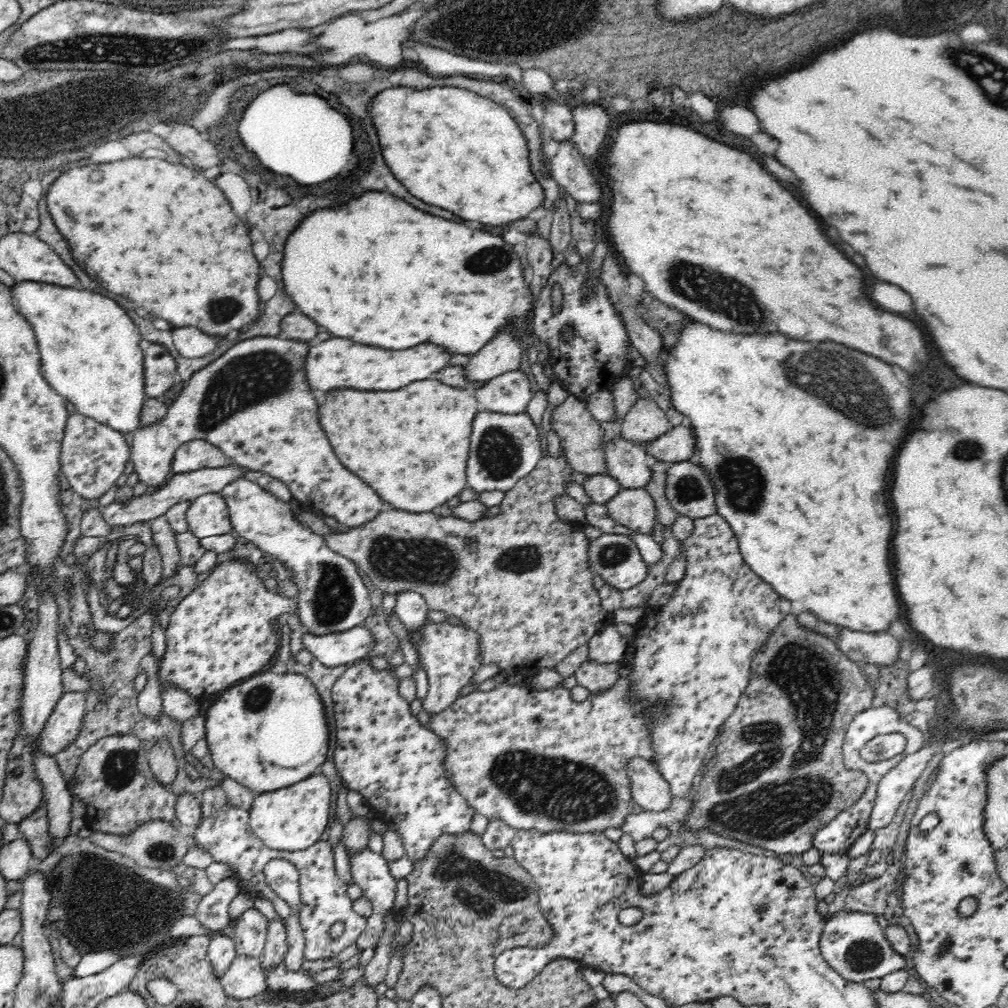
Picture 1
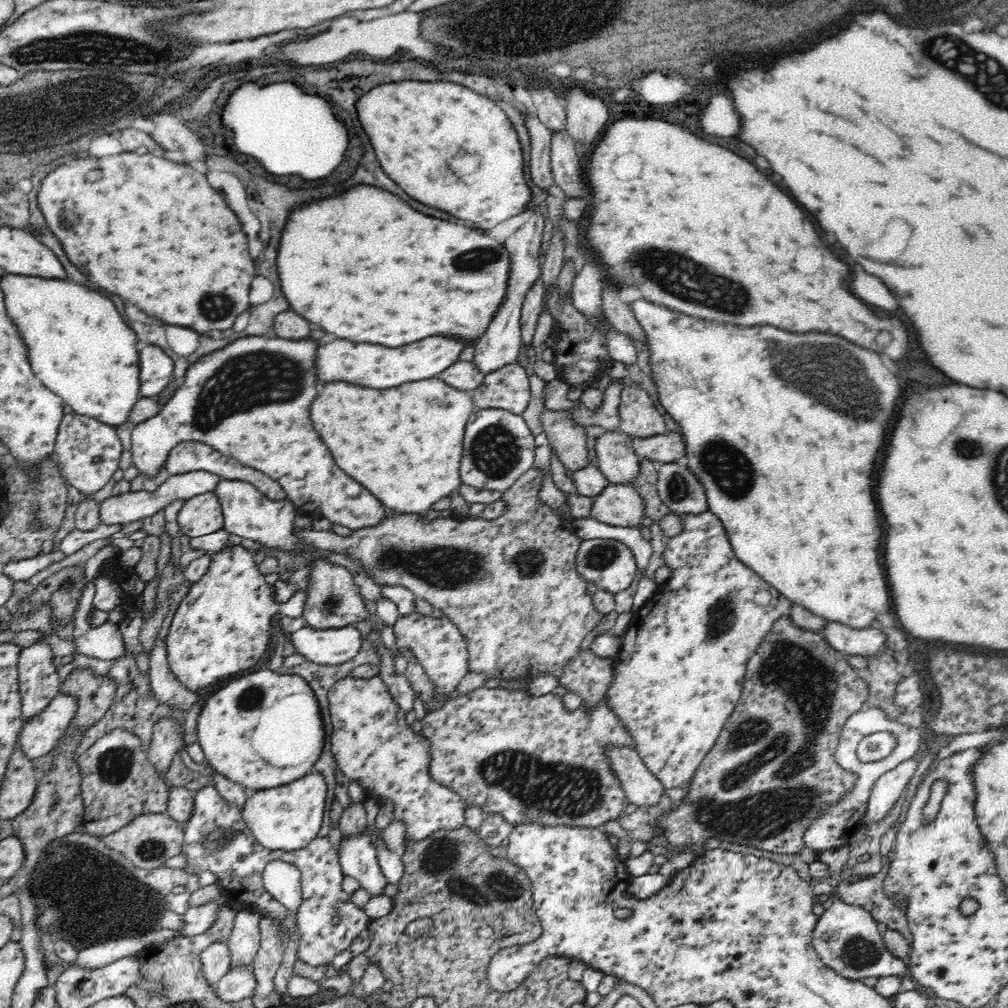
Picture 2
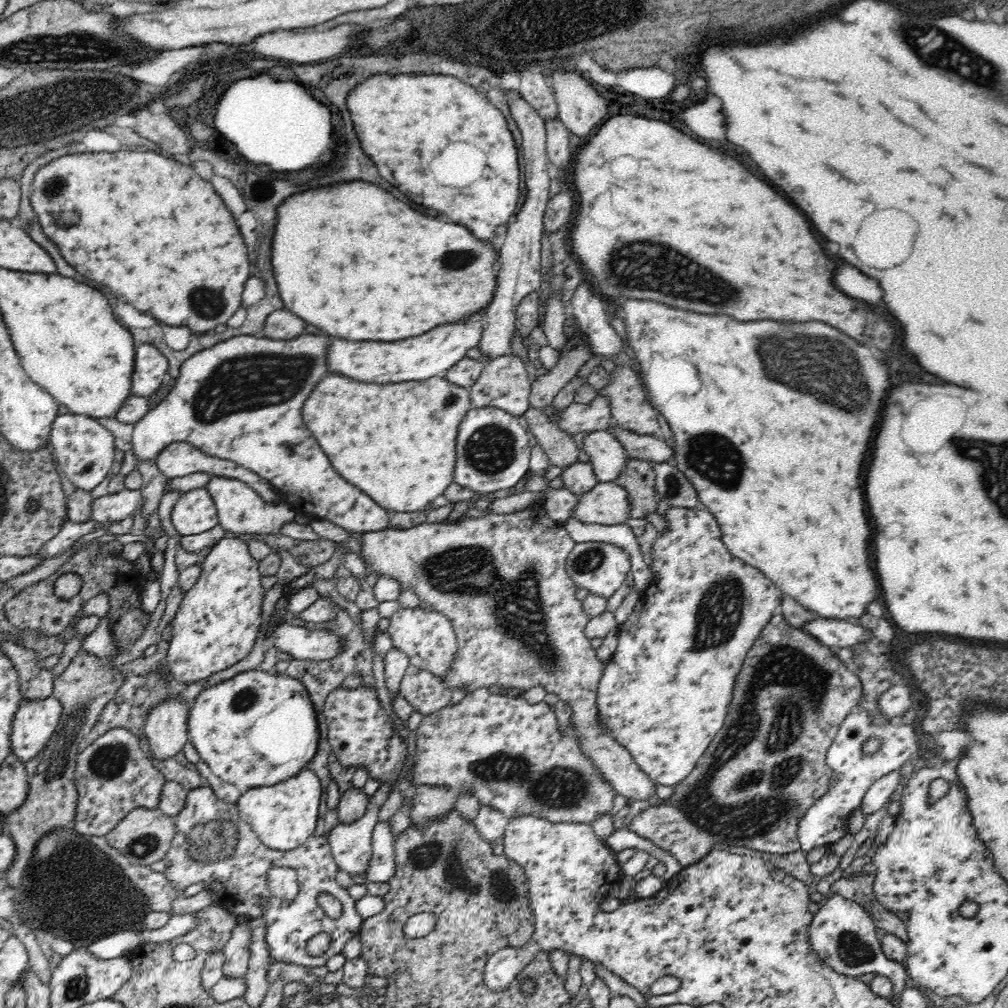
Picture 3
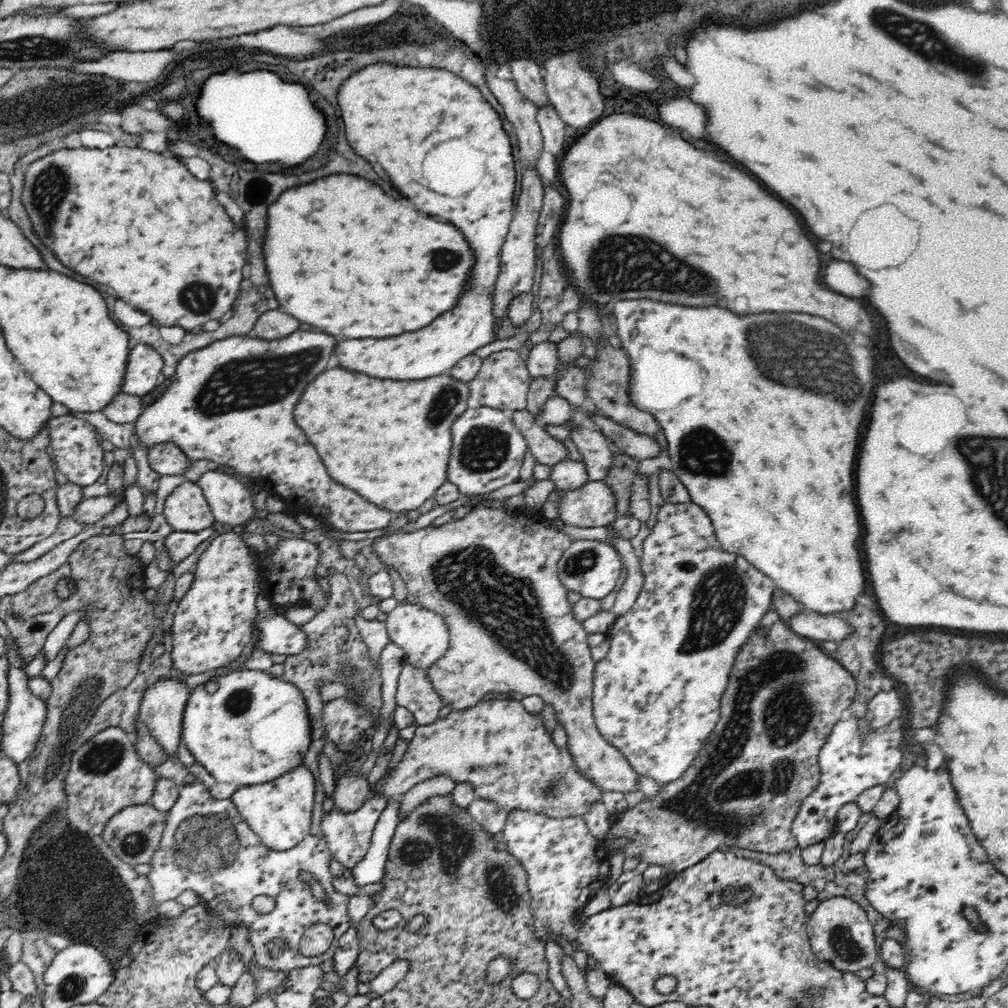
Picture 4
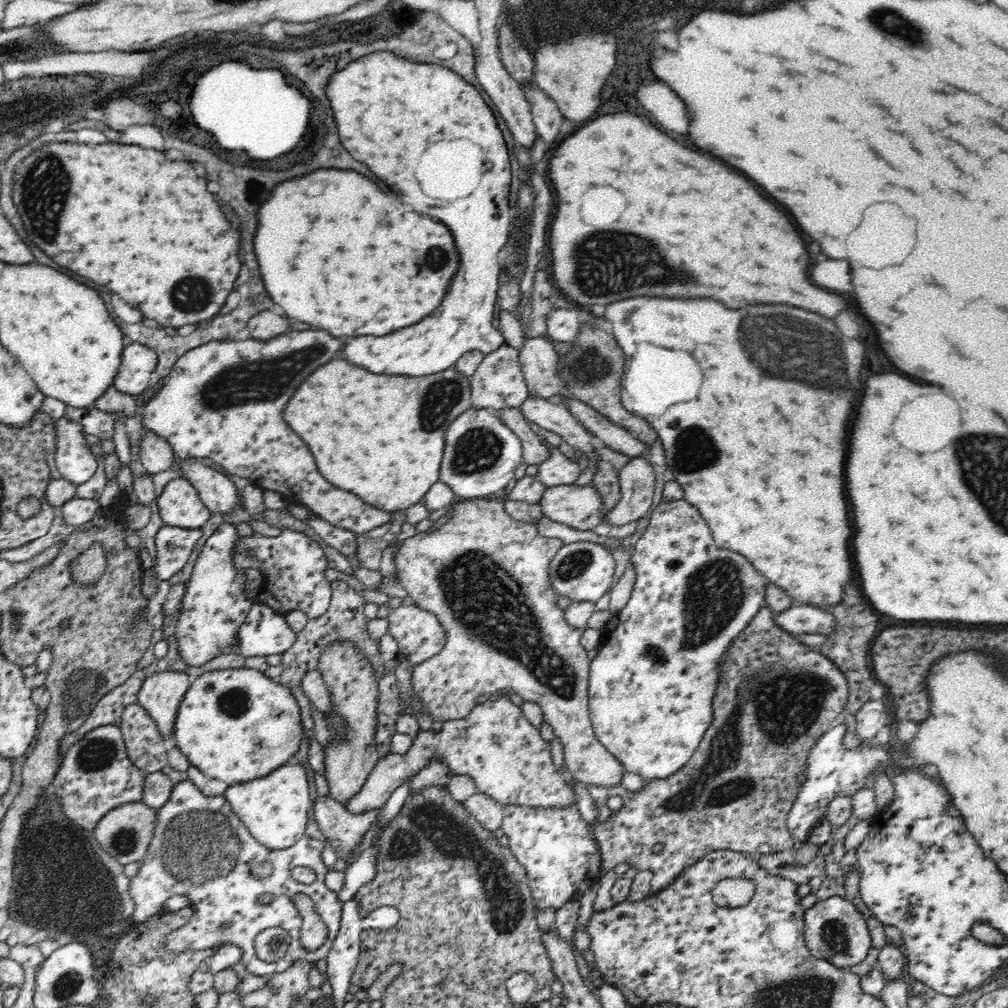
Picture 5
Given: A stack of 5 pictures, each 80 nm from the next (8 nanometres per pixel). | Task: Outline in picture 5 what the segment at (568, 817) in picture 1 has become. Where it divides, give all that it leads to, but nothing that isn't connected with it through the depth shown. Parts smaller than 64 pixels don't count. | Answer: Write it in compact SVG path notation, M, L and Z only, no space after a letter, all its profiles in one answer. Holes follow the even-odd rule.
M505 695L494 701L476 704L464 718L446 721L435 735L418 731L412 748L405 755L390 752L379 756L360 790L344 800L342 805L352 815L380 808L400 786L400 782L413 778L420 768L424 768L428 758L434 756L445 762L452 775L467 774L474 780L478 791L502 805L550 808L566 806L576 800L574 790L568 786L568 782L573 779L568 769L564 768L560 772L556 770L549 743L541 738L539 729L525 717L521 707Z

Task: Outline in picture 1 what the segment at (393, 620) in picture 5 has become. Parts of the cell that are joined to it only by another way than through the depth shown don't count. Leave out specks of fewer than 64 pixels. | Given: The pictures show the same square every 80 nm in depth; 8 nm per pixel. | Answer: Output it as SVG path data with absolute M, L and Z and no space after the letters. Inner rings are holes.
M430 620L416 628L406 628L406 631L419 654L420 665L428 677L428 692L423 698L423 709L429 713L442 712L460 696L460 690L480 668L478 633L462 625L450 624L447 621L436 623Z

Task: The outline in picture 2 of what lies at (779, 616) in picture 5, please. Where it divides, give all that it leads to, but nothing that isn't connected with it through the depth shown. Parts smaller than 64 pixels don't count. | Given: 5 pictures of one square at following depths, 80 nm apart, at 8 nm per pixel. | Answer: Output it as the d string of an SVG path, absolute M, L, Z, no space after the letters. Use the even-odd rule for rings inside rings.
M826 621L822 628L818 628L828 645L843 654L856 656L874 656L886 646L886 637L880 629L873 626L866 628L852 628L841 622Z

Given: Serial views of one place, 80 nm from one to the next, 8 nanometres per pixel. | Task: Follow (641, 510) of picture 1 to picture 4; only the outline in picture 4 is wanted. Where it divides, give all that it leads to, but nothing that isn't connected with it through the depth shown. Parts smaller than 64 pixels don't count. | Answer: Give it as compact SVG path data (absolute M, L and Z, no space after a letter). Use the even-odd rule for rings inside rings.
M589 481L576 490L555 489L554 491L559 492L558 519L568 526L582 529L605 527L618 514L615 493L603 482Z

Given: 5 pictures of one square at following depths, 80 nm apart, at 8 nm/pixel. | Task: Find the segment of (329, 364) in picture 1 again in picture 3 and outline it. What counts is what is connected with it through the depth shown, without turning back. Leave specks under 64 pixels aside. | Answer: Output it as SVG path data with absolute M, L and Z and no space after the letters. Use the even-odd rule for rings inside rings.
M480 308L477 312L472 312L468 318L456 320L456 324L442 324L444 328L430 330L424 334L420 340L406 340L406 342L348 342L348 340L334 340L328 348L328 364L330 372L350 376L354 380L364 380L364 382L378 382L378 384L388 384L388 382L406 382L406 380L426 380L432 377L444 377L445 372L450 370L460 359L466 357L466 352L470 348L479 346L484 327L486 308Z

